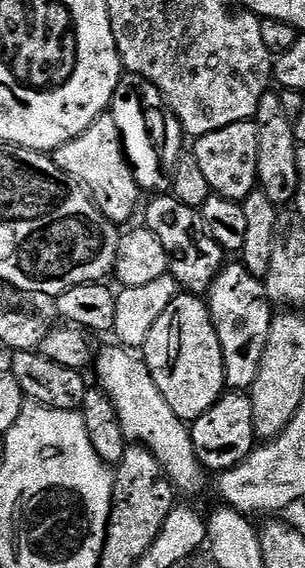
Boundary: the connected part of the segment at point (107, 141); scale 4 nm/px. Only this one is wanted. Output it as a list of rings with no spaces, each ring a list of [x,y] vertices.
[[[106,114],[95,118],[83,134],[71,138],[63,146],[54,148],[52,153],[55,166],[69,175],[70,180],[80,184],[95,206],[107,219],[118,226],[124,226],[137,212],[137,199],[143,196],[133,177],[133,168],[125,157],[125,145],[121,143],[119,126],[115,126],[115,118]]]

